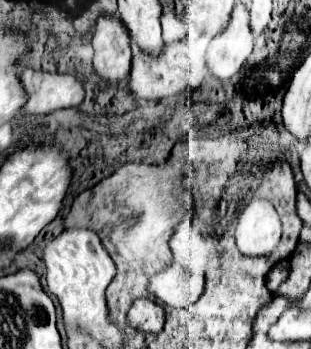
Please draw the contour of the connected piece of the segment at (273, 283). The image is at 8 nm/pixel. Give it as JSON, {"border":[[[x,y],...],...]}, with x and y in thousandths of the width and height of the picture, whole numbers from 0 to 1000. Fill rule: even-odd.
{"border":[[[932,759],[920,765],[920,771],[907,771],[907,765],[881,765],[868,782],[862,782],[862,828],[881,840],[920,799],[926,799],[926,788],[932,788]]]}

